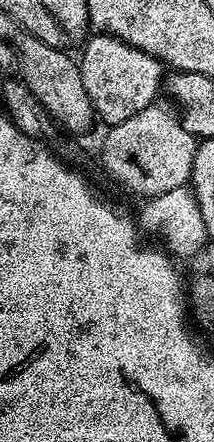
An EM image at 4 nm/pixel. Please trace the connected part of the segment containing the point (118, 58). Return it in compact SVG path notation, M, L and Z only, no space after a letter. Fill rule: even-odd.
M94 34L85 44L78 60L81 81L94 110L103 117L106 126L117 125L156 102L165 77L163 63L110 35Z

